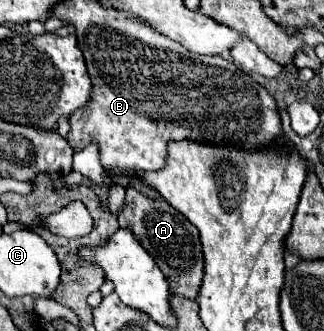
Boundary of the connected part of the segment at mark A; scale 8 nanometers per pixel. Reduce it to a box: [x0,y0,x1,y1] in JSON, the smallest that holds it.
[118,189,204,299]

